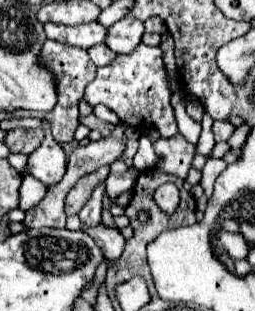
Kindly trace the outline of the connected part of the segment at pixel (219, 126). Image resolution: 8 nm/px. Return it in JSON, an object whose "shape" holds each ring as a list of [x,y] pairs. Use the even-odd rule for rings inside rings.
{"shape":[[[215,121],[213,123],[213,133],[215,133],[215,141],[227,141],[235,131],[235,125],[231,125],[229,121]]]}

